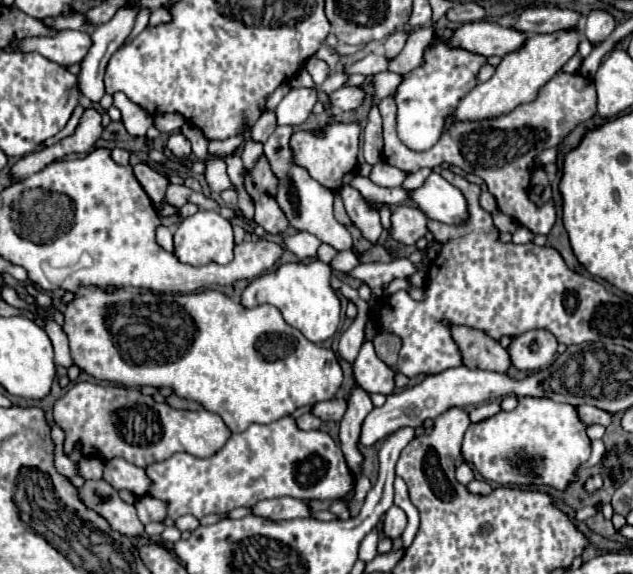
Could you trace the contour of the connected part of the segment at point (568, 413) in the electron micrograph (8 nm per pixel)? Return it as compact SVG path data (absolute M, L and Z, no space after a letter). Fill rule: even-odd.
M520 398L512 412L498 412L496 416L472 422L462 438L462 458L472 466L486 482L496 482L500 486L550 486L554 490L566 490L570 482L578 480L578 468L590 458L590 438L586 436L586 426L578 418L578 412L570 404L550 402L546 398Z

